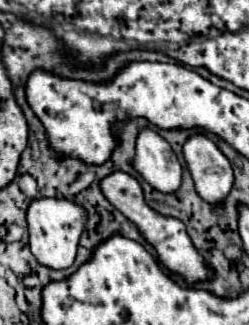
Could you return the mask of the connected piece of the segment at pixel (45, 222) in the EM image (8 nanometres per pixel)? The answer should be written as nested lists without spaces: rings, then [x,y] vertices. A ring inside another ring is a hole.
[[[41,198],[28,207],[28,227],[30,227],[30,247],[34,257],[50,269],[68,269],[74,263],[80,233],[86,223],[86,211],[68,199]]]

